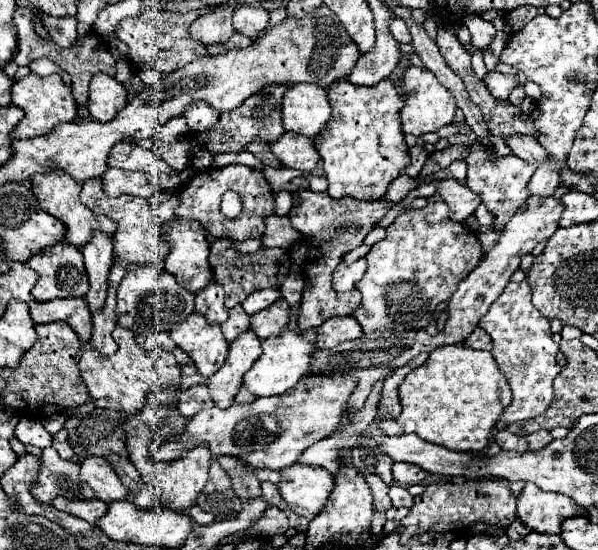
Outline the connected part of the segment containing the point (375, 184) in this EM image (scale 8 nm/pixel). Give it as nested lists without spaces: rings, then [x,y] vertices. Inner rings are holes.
[[[388,77],[374,87],[360,87],[348,79],[338,79],[326,93],[332,105],[332,117],[314,137],[314,145],[322,155],[328,195],[334,199],[354,197],[362,201],[378,201],[386,195],[388,185],[410,163],[398,119],[404,95],[400,95],[400,87]]]

